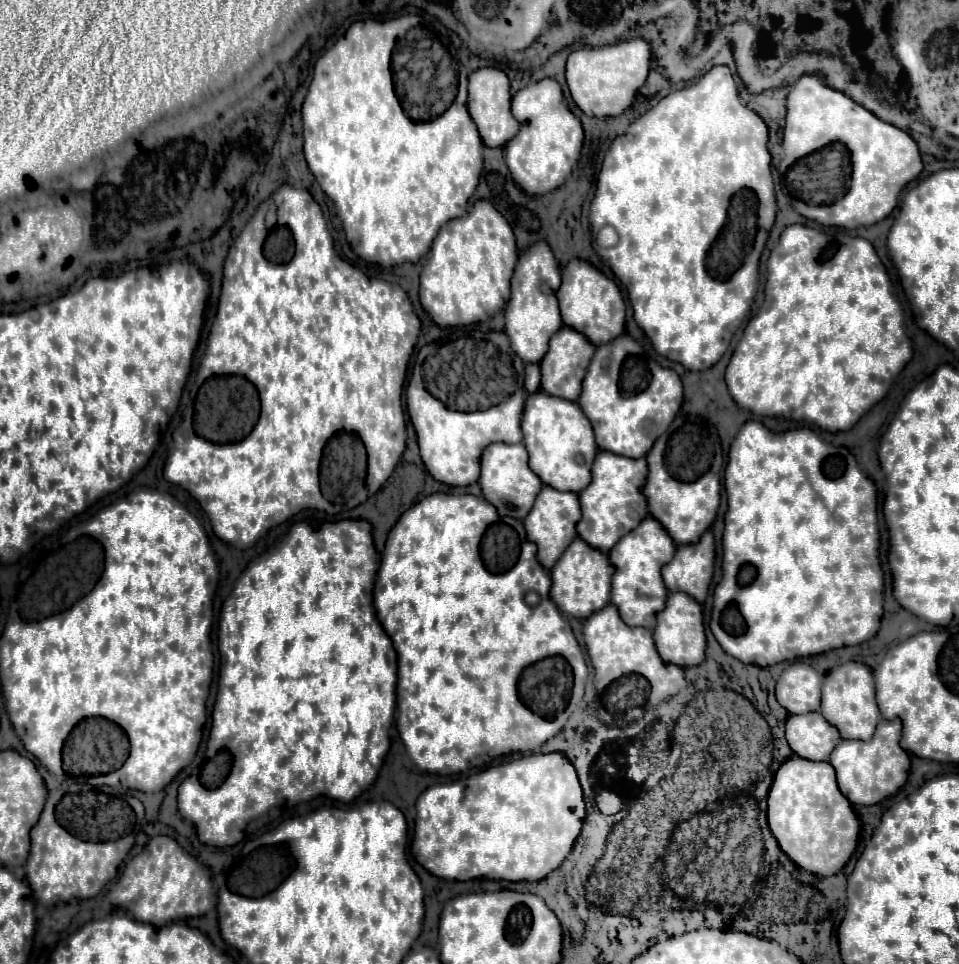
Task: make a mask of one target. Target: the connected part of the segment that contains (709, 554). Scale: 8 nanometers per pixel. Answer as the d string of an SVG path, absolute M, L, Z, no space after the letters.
M704 532L698 544L680 546L676 550L672 562L668 562L662 568L662 580L670 592L684 592L690 598L694 598L698 604L702 604L708 594L712 572L714 572L714 536L712 536L712 532Z

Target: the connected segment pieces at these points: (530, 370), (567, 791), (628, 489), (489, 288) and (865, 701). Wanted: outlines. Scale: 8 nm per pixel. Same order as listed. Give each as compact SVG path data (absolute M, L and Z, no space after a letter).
M528 364L526 366L526 380L524 388L528 394L534 394L540 388L540 366L538 364Z
M552 752L552 754L532 754L532 756L524 756L524 758L516 758L512 762L504 762L492 768L486 768L482 772L476 772L468 778L450 782L450 784L438 784L426 792L422 792L416 800L416 820L414 820L414 840L412 840L412 854L414 858L434 876L438 878L446 878L446 880L458 880L458 882L468 882L468 880L508 880L508 882L538 882L542 878L546 878L552 870L556 870L564 858L570 854L576 836L580 834L582 828L582 818L586 814L584 810L584 798L582 798L582 788L576 776L574 766L566 760L564 754L560 752Z
M612 452L596 454L596 460L592 464L592 482L580 494L582 520L576 524L578 536L590 548L598 552L610 552L612 546L622 538L622 534L628 534L630 530L634 530L644 520L644 516L648 516L646 500L640 492L646 480L646 474L648 474L646 458L632 460Z
M480 200L468 216L444 224L434 238L420 274L420 304L440 328L482 324L506 306L516 260L518 252L510 224L492 204Z
M848 662L848 664L842 664L842 666L830 670L824 676L824 684L822 684L820 714L834 728L838 728L838 732L844 740L868 742L880 720L880 712L878 712L876 698L874 698L874 678L872 678L870 668L860 662Z

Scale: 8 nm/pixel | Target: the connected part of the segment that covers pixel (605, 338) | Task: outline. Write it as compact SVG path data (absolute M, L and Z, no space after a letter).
M582 260L568 262L568 266L562 270L562 284L556 292L556 298L560 304L564 326L570 326L576 332L584 334L594 346L608 344L618 336L622 336L626 306L624 306L620 288L612 278L608 278L588 262L582 262Z

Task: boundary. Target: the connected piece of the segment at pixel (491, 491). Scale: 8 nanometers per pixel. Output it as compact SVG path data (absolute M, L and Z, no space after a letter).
M492 444L482 452L482 472L478 480L482 488L482 496L490 502L500 516L510 516L522 520L532 504L536 494L542 490L540 478L528 468L528 452L524 444Z

